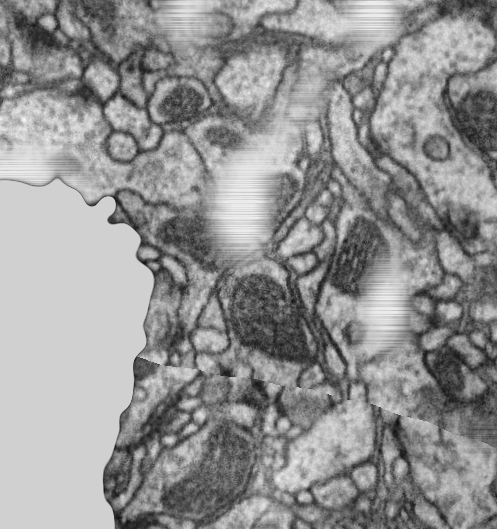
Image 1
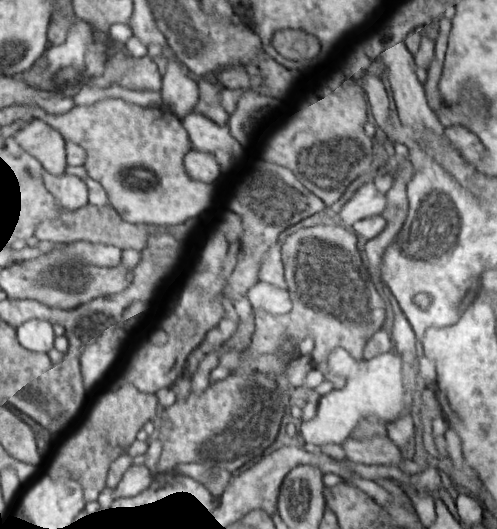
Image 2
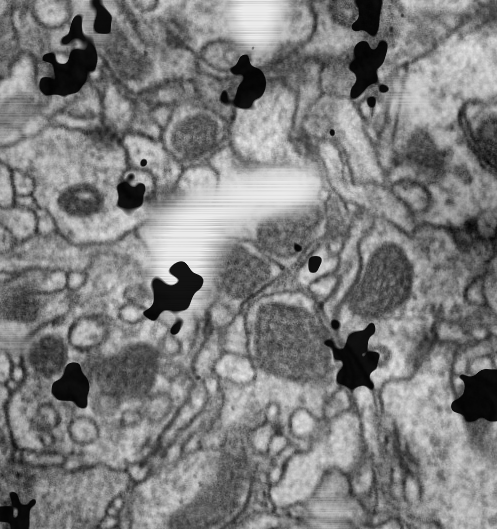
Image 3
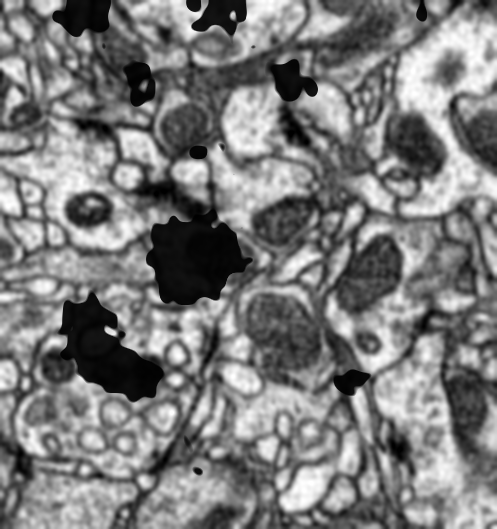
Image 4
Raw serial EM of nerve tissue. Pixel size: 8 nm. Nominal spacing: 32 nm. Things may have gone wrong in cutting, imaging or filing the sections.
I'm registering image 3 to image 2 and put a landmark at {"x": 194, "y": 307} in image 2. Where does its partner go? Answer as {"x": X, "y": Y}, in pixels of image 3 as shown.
{"x": 167, "y": 387}

